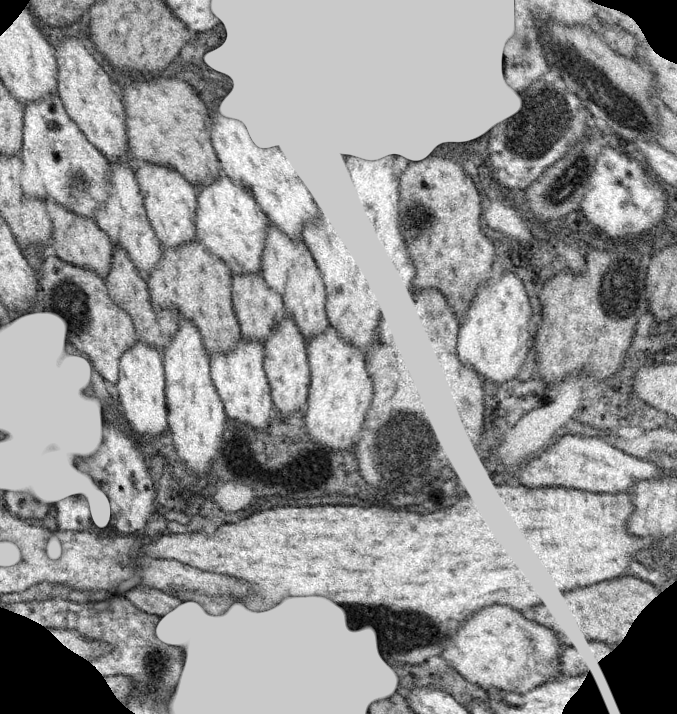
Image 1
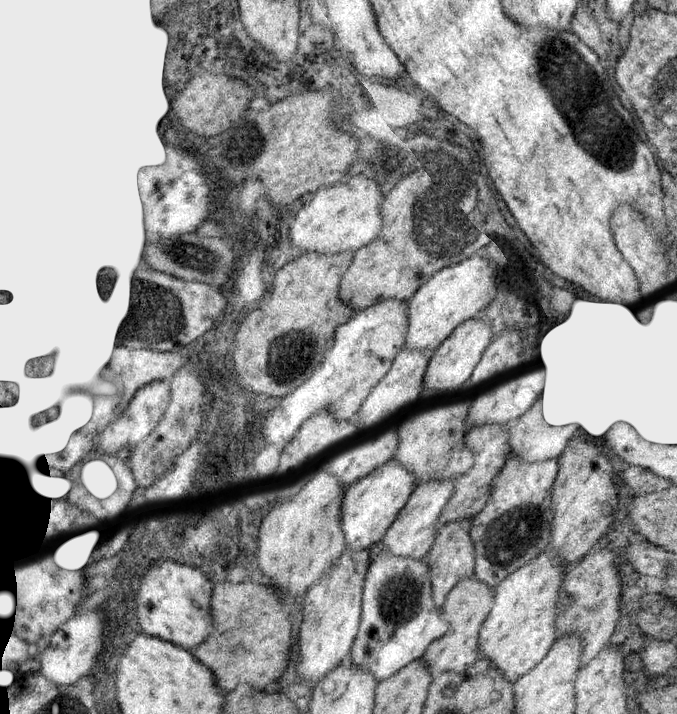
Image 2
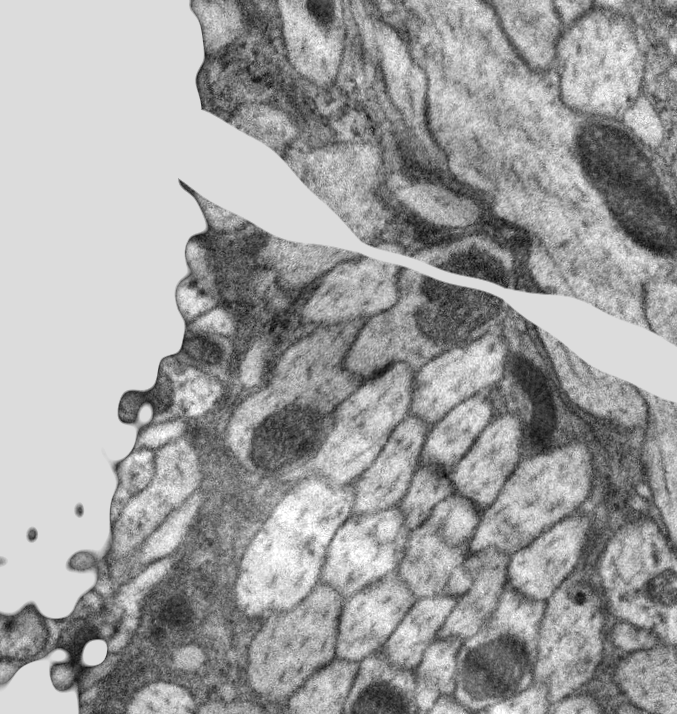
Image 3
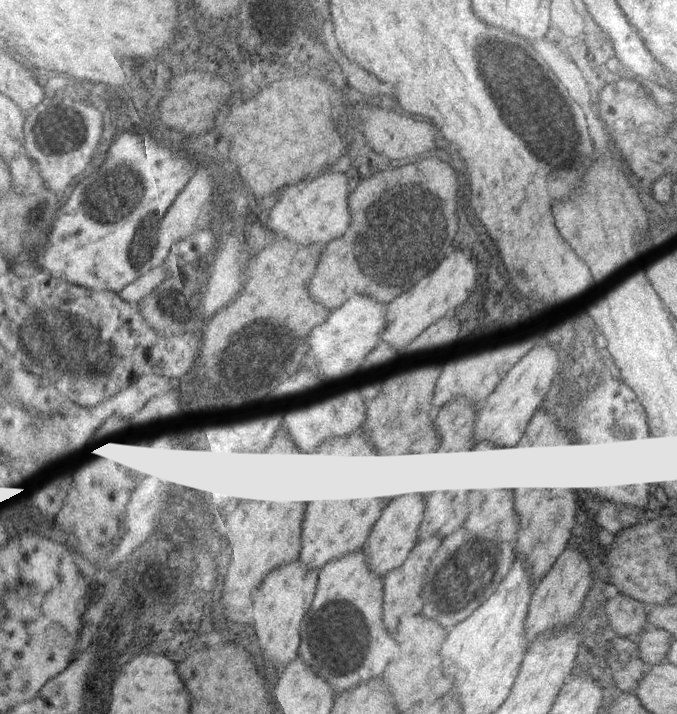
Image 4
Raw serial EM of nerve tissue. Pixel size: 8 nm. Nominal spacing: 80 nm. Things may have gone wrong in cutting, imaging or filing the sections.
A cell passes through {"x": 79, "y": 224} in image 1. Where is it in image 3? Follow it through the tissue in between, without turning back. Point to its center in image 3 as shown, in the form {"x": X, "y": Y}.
{"x": 438, "y": 675}

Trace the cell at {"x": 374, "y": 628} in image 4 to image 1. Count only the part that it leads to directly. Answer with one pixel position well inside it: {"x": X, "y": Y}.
{"x": 57, "y": 164}

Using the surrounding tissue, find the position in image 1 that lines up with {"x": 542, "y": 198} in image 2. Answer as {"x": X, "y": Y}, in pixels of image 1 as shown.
{"x": 326, "y": 542}

